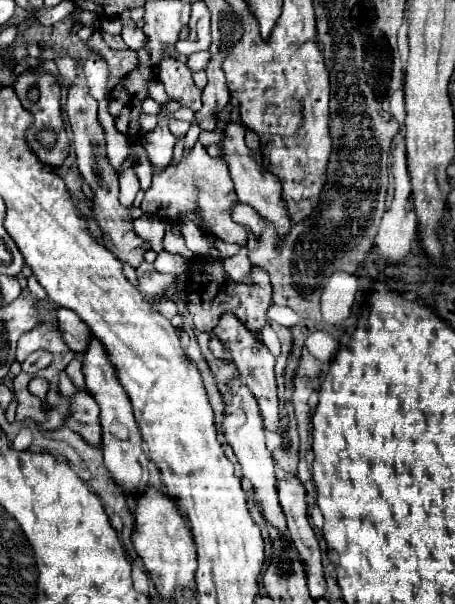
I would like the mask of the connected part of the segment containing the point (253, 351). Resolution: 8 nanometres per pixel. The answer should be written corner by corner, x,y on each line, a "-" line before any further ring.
224,313
218,321
218,327
214,327
214,333
218,335
220,343
228,351
228,357
238,367
252,395
256,397
260,405
260,413
264,415
264,427
268,431
276,431
278,429
278,393
276,393
276,381
274,381
274,355
252,329
244,327
244,321
236,321
234,313

